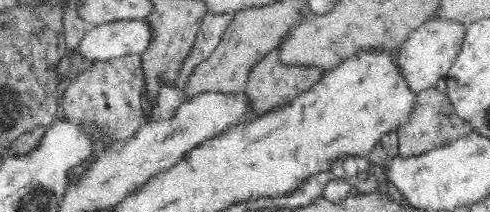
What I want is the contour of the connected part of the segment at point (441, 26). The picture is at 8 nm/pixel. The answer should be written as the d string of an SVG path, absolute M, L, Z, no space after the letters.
M434 17L429 22L422 24L400 44L400 55L398 55L398 63L400 69L406 75L406 81L410 83L410 89L419 95L421 91L433 88L441 78L446 78L457 61L457 56L466 38L468 25L460 22L460 20L452 20Z

